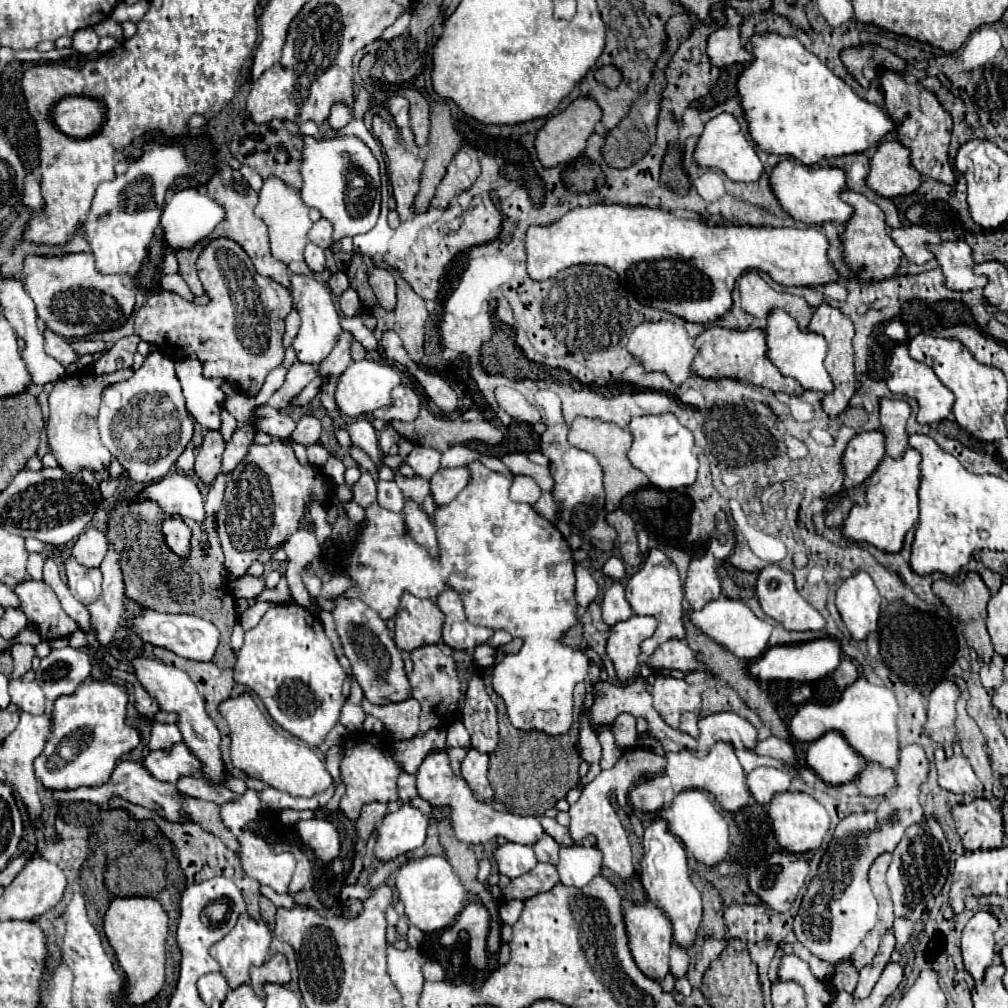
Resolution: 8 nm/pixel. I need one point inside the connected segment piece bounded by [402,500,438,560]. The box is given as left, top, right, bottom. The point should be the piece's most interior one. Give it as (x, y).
(420, 528)

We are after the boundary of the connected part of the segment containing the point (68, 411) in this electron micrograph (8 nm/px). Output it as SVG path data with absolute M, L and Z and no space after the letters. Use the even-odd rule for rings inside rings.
M132 368L116 370L112 374L100 374L100 376L82 372L82 376L64 376L56 382L54 390L50 392L50 418L46 424L46 432L48 432L52 454L56 456L64 472L72 474L72 472L80 472L80 468L102 472L110 466L110 452L100 442L100 434L96 426L100 394L106 386L128 380L132 374L134 374Z

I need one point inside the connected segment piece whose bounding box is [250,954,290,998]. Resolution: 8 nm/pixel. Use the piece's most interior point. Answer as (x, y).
(276, 970)

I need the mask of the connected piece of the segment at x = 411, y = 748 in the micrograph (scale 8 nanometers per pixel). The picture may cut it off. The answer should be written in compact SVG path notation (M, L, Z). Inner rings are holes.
M432 728L432 732L426 732L424 736L414 736L412 740L396 740L392 748L394 748L394 760L408 774L414 774L430 750L446 748L446 730Z

